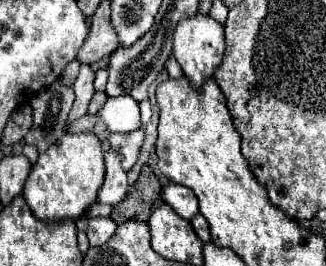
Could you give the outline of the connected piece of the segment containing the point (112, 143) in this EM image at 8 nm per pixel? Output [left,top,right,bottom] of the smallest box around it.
[106,130,144,172]

